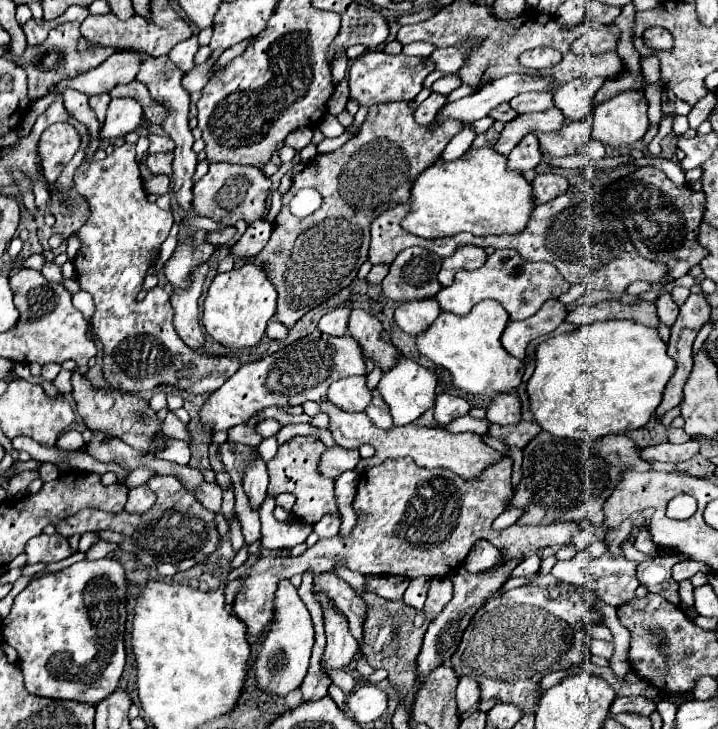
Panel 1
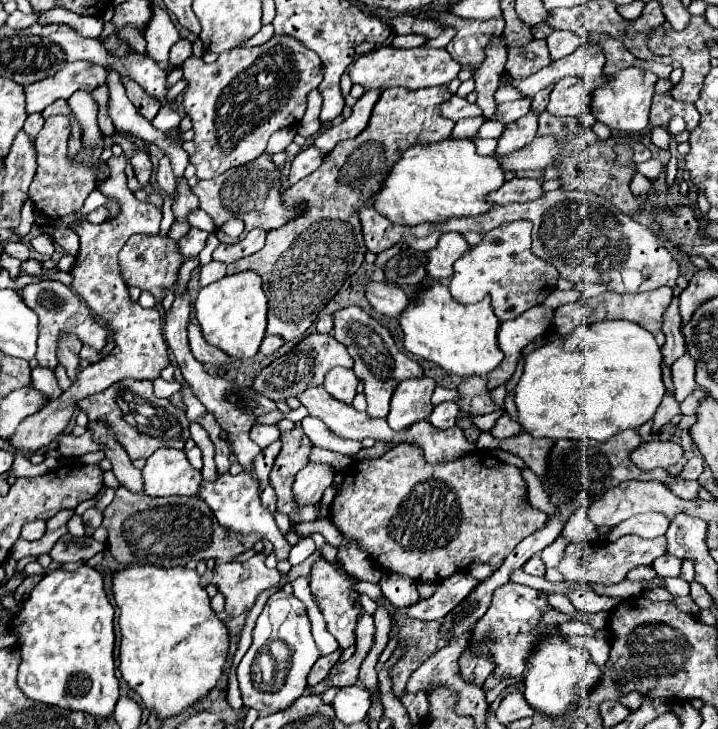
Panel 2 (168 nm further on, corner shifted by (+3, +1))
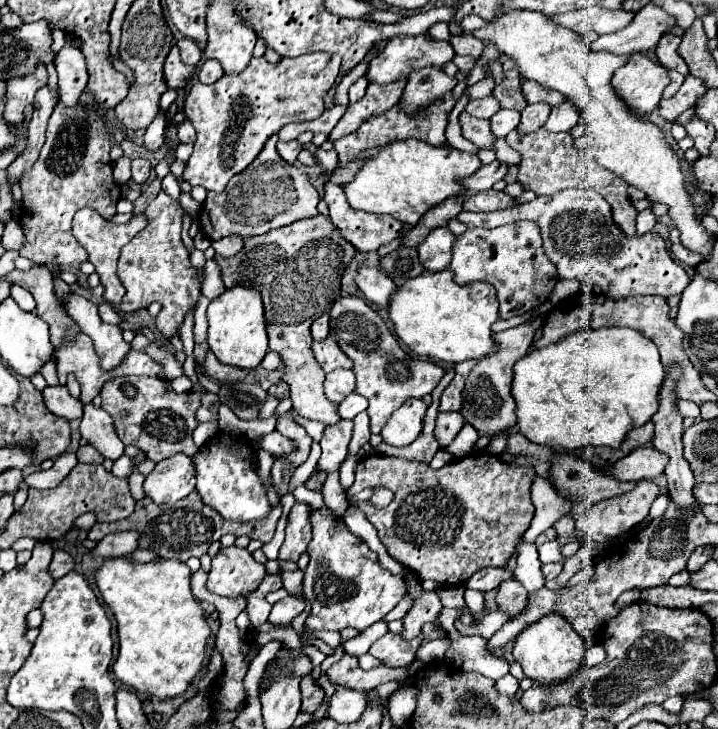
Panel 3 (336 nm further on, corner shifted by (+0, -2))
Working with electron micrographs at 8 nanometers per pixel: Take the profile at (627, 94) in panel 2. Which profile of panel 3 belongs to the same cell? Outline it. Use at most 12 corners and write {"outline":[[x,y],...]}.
{"outline":[[645,54],[615,70],[613,88],[639,116],[651,114],[669,70]]}

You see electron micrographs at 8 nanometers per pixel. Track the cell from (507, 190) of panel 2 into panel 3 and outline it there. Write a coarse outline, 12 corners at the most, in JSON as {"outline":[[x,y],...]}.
{"outline":[[495,190],[475,192],[463,202],[469,212],[493,212],[515,206]]}

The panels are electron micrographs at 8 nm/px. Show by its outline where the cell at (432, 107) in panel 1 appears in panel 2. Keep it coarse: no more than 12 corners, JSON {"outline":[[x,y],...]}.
{"outline":[[452,95],[440,105],[440,113],[454,123],[482,115],[476,103]]}

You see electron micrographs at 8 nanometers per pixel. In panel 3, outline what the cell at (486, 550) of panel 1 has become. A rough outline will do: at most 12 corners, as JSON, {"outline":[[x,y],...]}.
{"outline":[[481,568],[465,588],[489,592],[511,572],[507,568]]}

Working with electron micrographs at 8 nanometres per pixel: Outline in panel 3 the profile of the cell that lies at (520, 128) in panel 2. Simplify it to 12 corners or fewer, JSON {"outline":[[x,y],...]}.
{"outline":[[527,104],[521,112],[519,132],[539,130],[551,106]]}

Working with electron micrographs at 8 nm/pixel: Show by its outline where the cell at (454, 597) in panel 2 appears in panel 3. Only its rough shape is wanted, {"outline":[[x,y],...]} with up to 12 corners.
{"outline":[[441,610],[451,646],[445,664],[491,680],[509,674],[503,656],[485,650],[483,636],[461,636],[459,612]]}

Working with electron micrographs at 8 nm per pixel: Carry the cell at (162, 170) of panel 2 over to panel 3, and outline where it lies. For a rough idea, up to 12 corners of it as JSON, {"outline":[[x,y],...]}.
{"outline":[[165,192],[121,248],[121,310],[163,304],[157,330],[179,334],[205,274],[181,242],[183,208]]}

